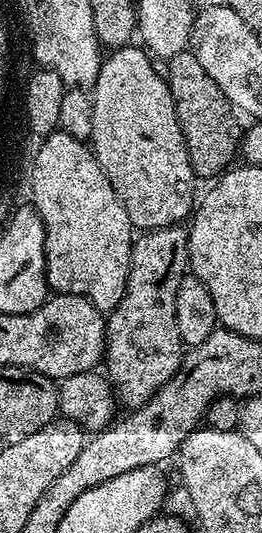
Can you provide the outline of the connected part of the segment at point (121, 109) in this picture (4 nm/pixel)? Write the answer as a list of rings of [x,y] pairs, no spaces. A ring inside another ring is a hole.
[[[131,47],[114,49],[99,67],[93,91],[90,93],[93,122],[89,147],[101,170],[105,170],[105,178],[109,178],[121,206],[125,206],[125,214],[129,214],[132,229],[168,228],[174,224],[183,224],[192,215],[197,204],[197,177],[190,164],[173,94],[164,73],[160,69],[158,72],[151,65],[152,57],[142,47]]]

